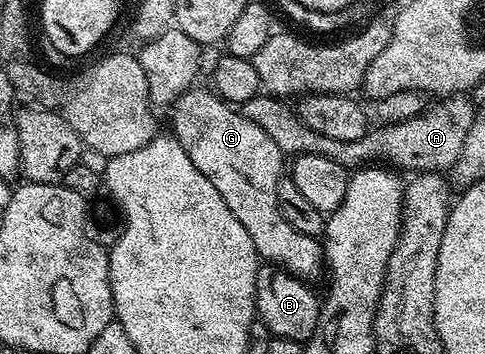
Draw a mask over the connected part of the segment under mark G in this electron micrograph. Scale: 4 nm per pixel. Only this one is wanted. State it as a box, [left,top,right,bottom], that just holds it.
[171,88,327,283]

